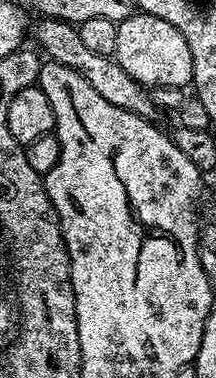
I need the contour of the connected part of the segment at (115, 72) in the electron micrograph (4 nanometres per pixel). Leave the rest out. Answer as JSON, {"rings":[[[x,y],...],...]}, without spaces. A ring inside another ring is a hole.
{"rings":[[[45,17],[38,25],[36,22],[35,33],[36,29],[37,41],[42,49],[40,52],[48,60],[59,63],[63,67],[71,67],[71,71],[83,75],[83,79],[87,79],[87,83],[91,83],[91,87],[95,87],[95,91],[99,91],[99,95],[107,99],[107,103],[115,103],[115,107],[123,107],[140,117],[152,118],[154,116],[155,106],[150,97],[150,90],[141,86],[138,81],[133,81],[131,75],[123,71],[116,56],[95,55],[95,51],[87,51],[83,39],[79,39],[76,24],[59,21],[55,17]]]}

